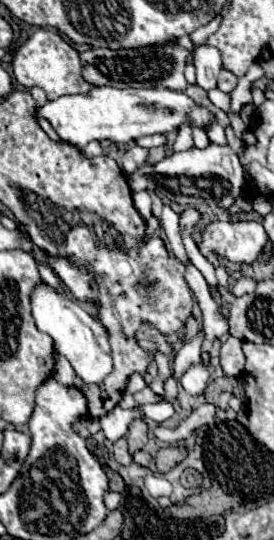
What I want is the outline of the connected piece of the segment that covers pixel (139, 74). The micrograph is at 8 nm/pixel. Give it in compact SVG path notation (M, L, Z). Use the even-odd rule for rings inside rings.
M166 41L162 45L148 45L138 49L88 49L80 53L82 77L92 85L130 85L130 87L166 87L174 91L184 91L188 87L184 79L184 67L190 63L192 53L178 45L176 41Z

